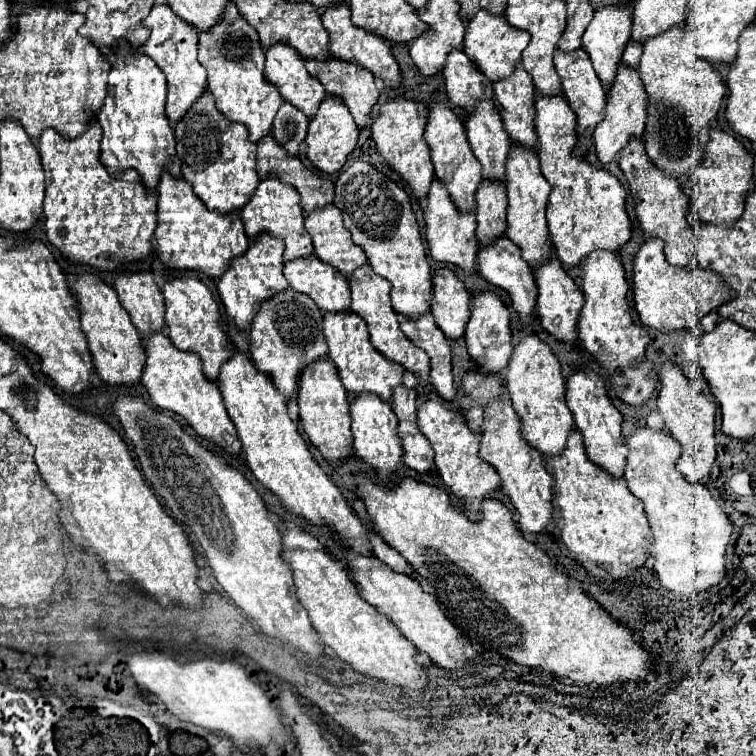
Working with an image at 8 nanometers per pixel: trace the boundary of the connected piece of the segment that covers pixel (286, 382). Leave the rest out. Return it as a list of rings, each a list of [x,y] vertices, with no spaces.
[[[292,289],[262,303],[250,329],[250,359],[260,373],[272,377],[274,387],[286,397],[286,403],[298,399],[298,375],[316,359],[328,357],[328,345],[322,333],[322,311]]]

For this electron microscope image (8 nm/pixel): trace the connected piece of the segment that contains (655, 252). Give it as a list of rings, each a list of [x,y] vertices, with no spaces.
[[[648,239],[634,261],[634,301],[642,325],[654,327],[662,333],[674,333],[688,327],[688,315],[702,319],[732,299],[734,291],[716,273],[678,269],[666,261],[662,247],[664,243],[660,239]]]

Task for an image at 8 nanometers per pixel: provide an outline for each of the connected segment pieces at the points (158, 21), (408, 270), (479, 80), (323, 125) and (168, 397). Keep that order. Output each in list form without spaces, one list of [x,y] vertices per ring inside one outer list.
[[[154,5],[150,15],[144,19],[144,25],[152,31],[152,35],[148,43],[142,47],[142,51],[150,59],[154,59],[160,71],[166,75],[168,81],[166,117],[170,119],[170,123],[176,123],[206,91],[206,69],[198,63],[198,35],[166,5]]]
[[[364,161],[352,163],[338,175],[334,205],[344,217],[344,227],[352,233],[352,241],[364,249],[370,267],[392,283],[392,307],[406,319],[418,319],[430,311],[432,271],[426,259],[424,243],[404,189],[370,167]]]
[[[462,49],[452,51],[442,75],[446,81],[448,99],[468,113],[472,113],[480,101],[494,97],[492,83],[480,75],[476,67],[472,67],[472,61]]]
[[[326,97],[318,113],[312,117],[308,135],[306,135],[306,143],[308,143],[306,155],[310,163],[326,175],[338,173],[344,167],[348,155],[354,151],[356,141],[358,141],[358,129],[354,125],[354,119],[348,115],[348,109],[344,107],[344,103],[340,103],[340,99],[336,97]]]
[[[154,333],[146,339],[146,367],[142,375],[142,385],[146,387],[154,405],[164,411],[172,411],[180,415],[198,437],[214,441],[220,449],[230,455],[240,455],[240,439],[236,435],[236,427],[230,421],[222,395],[214,383],[210,383],[202,373],[202,361],[196,353],[178,351],[164,333]]]

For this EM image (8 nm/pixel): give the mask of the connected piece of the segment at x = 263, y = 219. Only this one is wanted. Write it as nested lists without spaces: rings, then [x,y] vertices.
[[[276,179],[262,181],[258,185],[256,193],[252,195],[250,203],[242,209],[240,217],[242,217],[242,223],[244,223],[244,231],[250,239],[256,239],[262,233],[282,237],[284,243],[286,243],[284,261],[310,257],[314,253],[312,239],[310,239],[308,231],[304,229],[304,211],[300,207],[300,195],[296,195],[296,191],[292,191],[292,187],[288,187],[286,183],[282,185]]]

